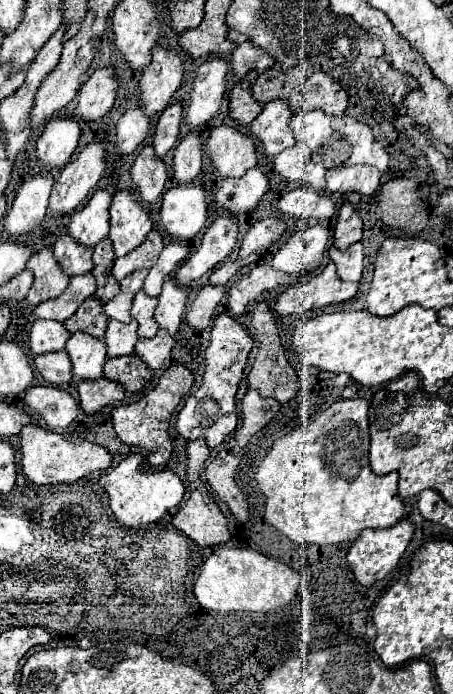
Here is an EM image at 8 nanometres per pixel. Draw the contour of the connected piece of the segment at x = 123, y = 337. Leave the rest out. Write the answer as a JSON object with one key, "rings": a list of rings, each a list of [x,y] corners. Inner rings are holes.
{"rings":[[[116,320],[108,322],[106,334],[104,334],[104,344],[106,344],[106,352],[108,358],[116,358],[116,356],[128,356],[134,352],[134,344],[138,340],[136,336],[136,320],[132,320],[130,324],[122,324]]]}

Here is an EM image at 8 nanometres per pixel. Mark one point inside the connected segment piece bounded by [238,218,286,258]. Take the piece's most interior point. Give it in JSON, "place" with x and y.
{"place":[263,234]}

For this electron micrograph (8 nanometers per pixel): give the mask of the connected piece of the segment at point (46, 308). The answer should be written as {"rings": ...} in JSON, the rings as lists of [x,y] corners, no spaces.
{"rings":[[[90,272],[84,276],[74,276],[74,278],[70,278],[68,288],[56,300],[52,298],[52,300],[38,304],[34,310],[34,316],[64,322],[78,310],[78,306],[86,298],[90,298],[94,294],[94,290],[96,290],[96,280]]]}

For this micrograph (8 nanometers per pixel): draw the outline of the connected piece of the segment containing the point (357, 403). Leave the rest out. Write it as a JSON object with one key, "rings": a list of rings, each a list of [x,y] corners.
{"rings":[[[364,398],[334,402],[316,420],[278,438],[256,472],[266,496],[266,522],[302,544],[330,544],[332,536],[356,540],[364,528],[390,528],[402,518],[398,474],[376,476],[368,464],[368,408]]]}

